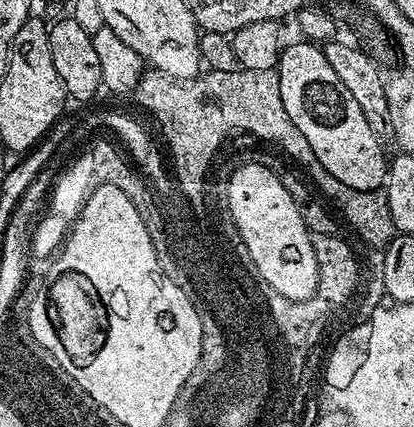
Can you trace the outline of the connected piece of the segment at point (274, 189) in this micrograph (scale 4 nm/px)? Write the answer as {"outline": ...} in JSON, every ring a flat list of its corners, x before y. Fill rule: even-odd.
{"outline":[[242,164,230,175,230,180,226,184,226,201,236,230,240,230,240,238,244,238,248,254,252,254,252,262,256,262,256,270,260,270,264,282,268,282,272,290,284,294,284,298,308,299,318,289,318,263,310,241,312,233,306,228,293,196,281,184,276,172,263,164]]}

